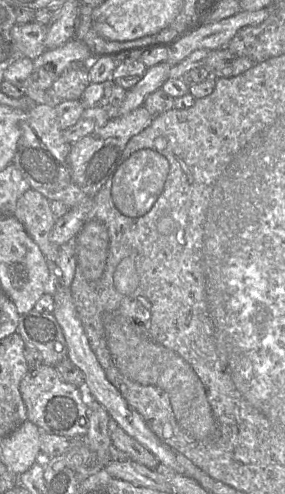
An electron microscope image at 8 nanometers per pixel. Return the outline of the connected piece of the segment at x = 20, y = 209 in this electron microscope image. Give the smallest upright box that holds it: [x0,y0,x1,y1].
[13,188,59,262]

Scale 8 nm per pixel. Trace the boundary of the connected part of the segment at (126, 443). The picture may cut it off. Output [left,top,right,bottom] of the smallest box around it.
[110,422,160,469]

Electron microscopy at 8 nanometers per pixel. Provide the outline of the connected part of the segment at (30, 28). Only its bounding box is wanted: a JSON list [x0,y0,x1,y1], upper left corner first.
[10,22,47,60]

